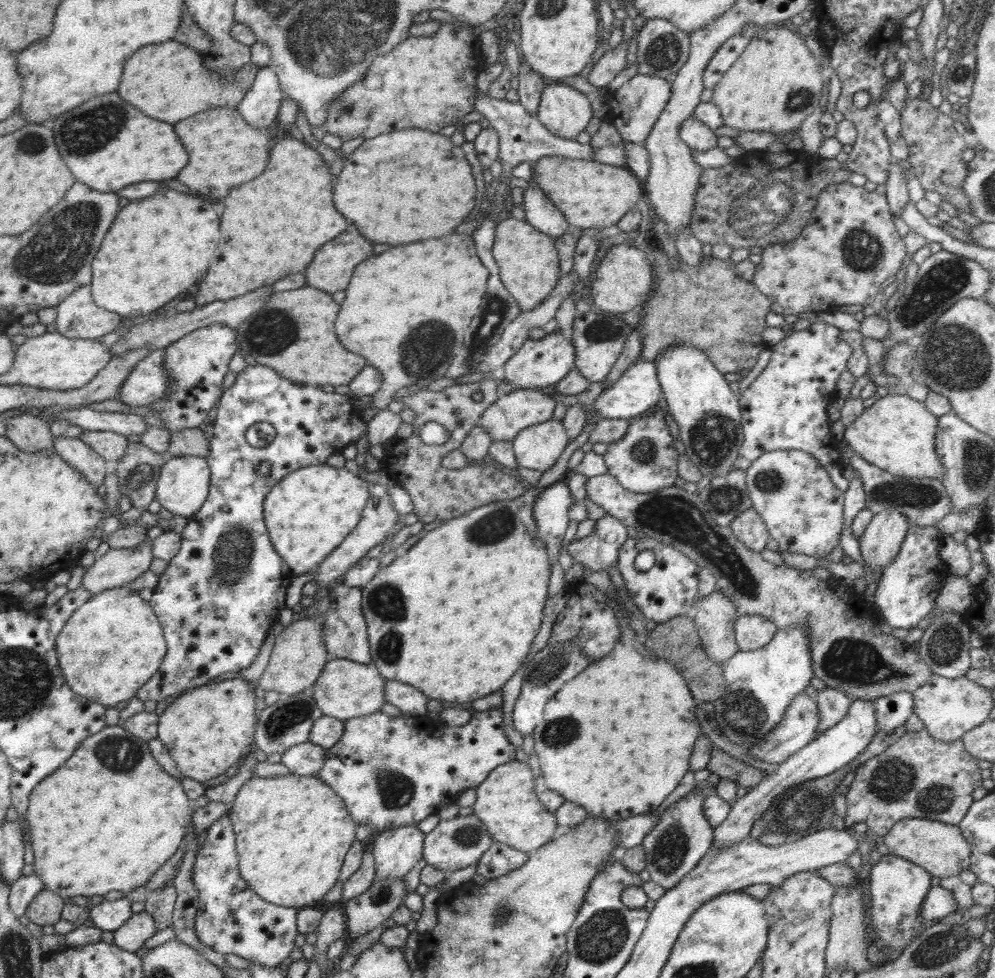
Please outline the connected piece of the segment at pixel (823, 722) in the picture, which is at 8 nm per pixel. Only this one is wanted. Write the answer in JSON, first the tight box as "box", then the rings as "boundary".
{"box":[816,688,851,734],"boundary":[[[826,688],[820,690],[816,696],[818,703],[818,715],[820,715],[820,724],[818,724],[818,734],[822,734],[827,728],[830,728],[845,717],[851,705],[850,697],[844,691]]]}

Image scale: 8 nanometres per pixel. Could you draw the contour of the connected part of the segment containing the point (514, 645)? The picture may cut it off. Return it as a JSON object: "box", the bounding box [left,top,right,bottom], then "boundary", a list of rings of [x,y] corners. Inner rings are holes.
{"box":[361,410,601,702],"boundary":[[[591,410],[591,417],[589,422],[582,428],[582,432],[572,441],[568,442],[560,458],[556,460],[556,464],[548,468],[548,470],[542,473],[540,480],[536,486],[528,487],[527,491],[518,496],[518,498],[507,501],[496,501],[485,504],[484,506],[473,508],[468,512],[465,512],[462,516],[445,520],[440,526],[430,530],[424,535],[420,536],[420,540],[416,542],[414,550],[409,548],[404,554],[404,560],[400,557],[392,561],[392,564],[386,566],[386,568],[379,569],[376,576],[373,576],[372,580],[361,587],[362,591],[362,610],[363,616],[367,623],[367,634],[372,655],[372,665],[380,672],[381,676],[384,676],[388,681],[400,680],[404,684],[412,684],[414,688],[422,690],[426,696],[430,698],[438,698],[438,700],[446,700],[448,702],[469,702],[488,696],[490,692],[502,688],[510,678],[512,674],[520,668],[522,660],[526,658],[528,650],[530,650],[530,644],[532,640],[536,638],[538,634],[538,628],[540,628],[540,622],[542,622],[542,610],[546,600],[548,599],[548,583],[552,572],[552,563],[550,563],[550,554],[544,541],[538,537],[538,527],[536,527],[536,519],[532,515],[532,506],[534,506],[534,500],[536,496],[541,493],[541,488],[548,487],[551,484],[565,478],[569,471],[567,463],[574,451],[580,449],[587,441],[591,432],[596,427],[597,422],[601,419],[598,410]]]}

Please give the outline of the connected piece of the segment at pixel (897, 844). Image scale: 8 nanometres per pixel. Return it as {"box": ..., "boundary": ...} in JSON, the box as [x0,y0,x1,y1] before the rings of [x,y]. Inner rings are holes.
{"box":[883,817,971,877],"boundary":[[[920,817],[899,819],[883,836],[883,839],[890,853],[919,864],[932,877],[958,876],[960,872],[968,869],[971,863],[970,845],[958,825],[944,824],[937,820],[922,820]]]}

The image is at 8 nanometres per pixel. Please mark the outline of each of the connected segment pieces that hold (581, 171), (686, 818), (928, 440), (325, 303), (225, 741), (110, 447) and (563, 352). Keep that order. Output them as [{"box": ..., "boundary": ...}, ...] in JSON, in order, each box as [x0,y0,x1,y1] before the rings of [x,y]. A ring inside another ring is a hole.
[{"box":[530,156,645,228],"boundary":[[[548,156],[538,161],[530,162],[532,167],[532,177],[534,181],[543,189],[545,196],[562,212],[568,224],[585,228],[606,228],[622,220],[622,216],[637,208],[637,202],[641,197],[645,197],[642,181],[632,172],[624,167],[614,167],[608,164],[601,164],[597,161],[574,160],[563,158],[562,156]]]},{"box":[642,789,714,890],"boundary":[[[695,789],[689,794],[682,796],[672,805],[668,806],[658,817],[658,823],[652,827],[652,831],[644,837],[642,848],[645,850],[646,864],[645,868],[650,873],[650,879],[666,890],[677,886],[681,880],[688,874],[701,860],[701,858],[713,846],[714,829],[708,823],[706,815],[704,815],[704,800],[706,795],[695,794]]]},{"box":[845,394,944,478],"boundary":[[[888,394],[876,401],[858,420],[846,426],[845,444],[864,460],[892,474],[906,478],[938,478],[944,472],[942,460],[936,455],[938,417],[908,395]]]},{"box":[236,285,368,388],"boundary":[[[306,285],[302,288],[278,291],[264,308],[237,326],[236,344],[239,352],[251,362],[272,368],[285,379],[297,384],[333,388],[350,381],[368,362],[362,356],[348,352],[334,331],[338,304],[331,293]]]},{"box":[158,678,262,782],"boundary":[[[240,678],[202,685],[177,697],[159,716],[158,739],[188,779],[208,782],[231,768],[255,747],[262,693]]]},{"box":[78,431,128,466],"boundary":[[[84,431],[78,438],[90,445],[105,461],[112,466],[126,454],[128,437],[112,431]]]},{"box":[504,328,576,390],"boundary":[[[552,328],[542,339],[528,339],[505,362],[504,379],[512,388],[540,390],[543,386],[556,384],[562,380],[576,366],[576,347],[572,343],[570,334],[562,329]]]}]

